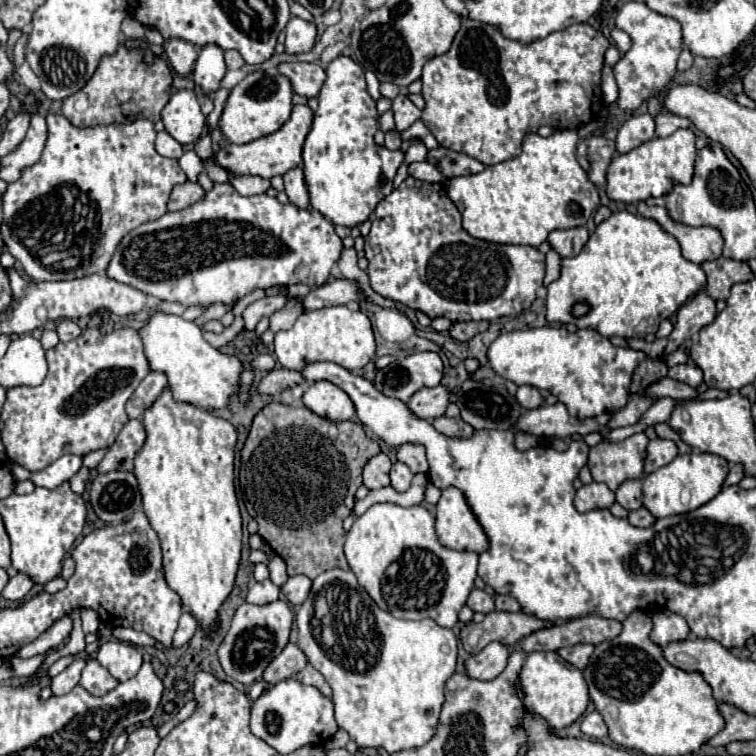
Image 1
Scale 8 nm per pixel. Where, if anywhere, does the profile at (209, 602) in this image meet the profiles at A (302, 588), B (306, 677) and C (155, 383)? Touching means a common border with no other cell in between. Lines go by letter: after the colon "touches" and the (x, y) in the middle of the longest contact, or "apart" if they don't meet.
A: apart
B: apart
C: touches (153, 402)

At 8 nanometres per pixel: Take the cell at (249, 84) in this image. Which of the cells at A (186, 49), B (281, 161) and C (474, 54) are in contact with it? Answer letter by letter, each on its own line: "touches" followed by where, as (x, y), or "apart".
A: apart
B: touches (264, 134)
C: apart

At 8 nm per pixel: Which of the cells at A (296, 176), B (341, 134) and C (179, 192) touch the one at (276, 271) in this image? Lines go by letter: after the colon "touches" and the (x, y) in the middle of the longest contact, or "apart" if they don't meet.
A: touches (298, 206)
B: touches (325, 216)
C: touches (189, 205)

